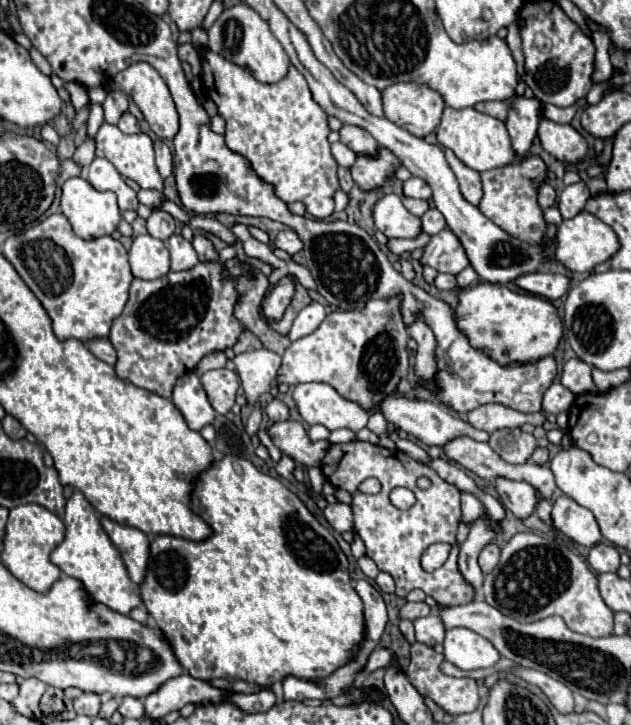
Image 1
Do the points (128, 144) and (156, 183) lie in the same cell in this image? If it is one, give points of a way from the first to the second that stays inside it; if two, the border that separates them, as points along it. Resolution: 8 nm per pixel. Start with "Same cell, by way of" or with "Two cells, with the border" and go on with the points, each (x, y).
Same cell, by way of (148, 164)

